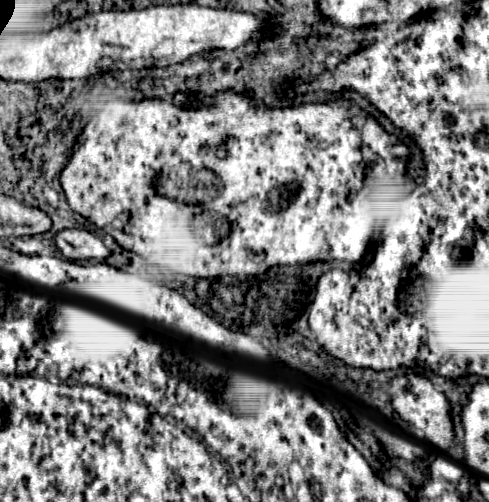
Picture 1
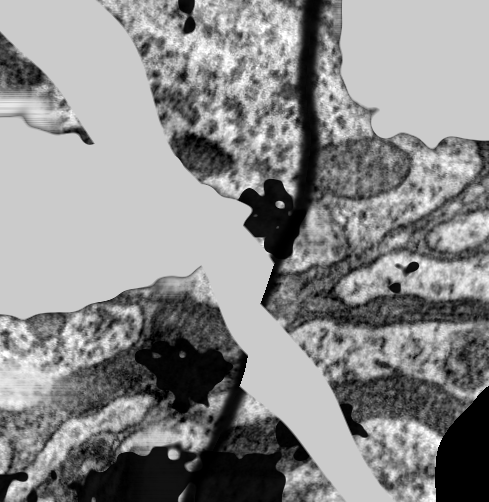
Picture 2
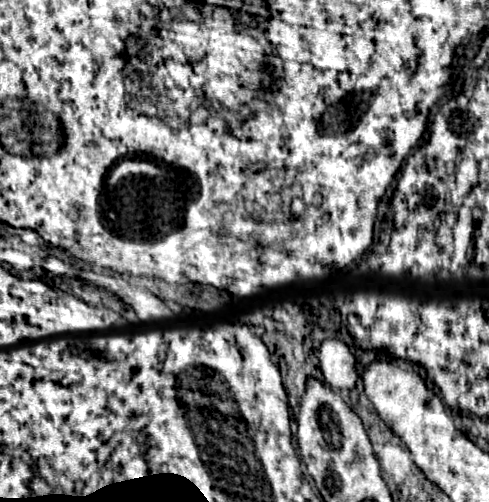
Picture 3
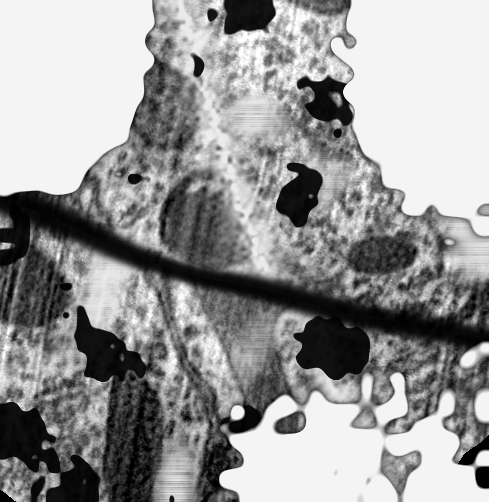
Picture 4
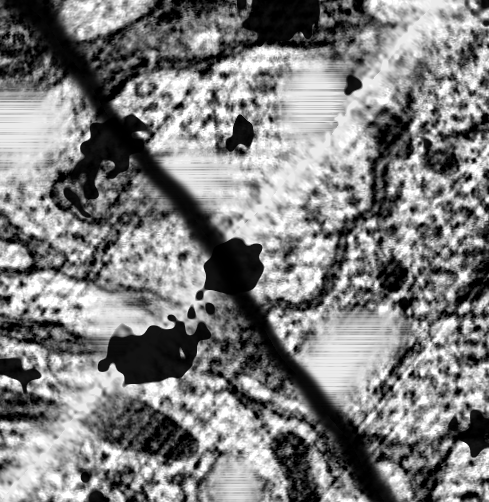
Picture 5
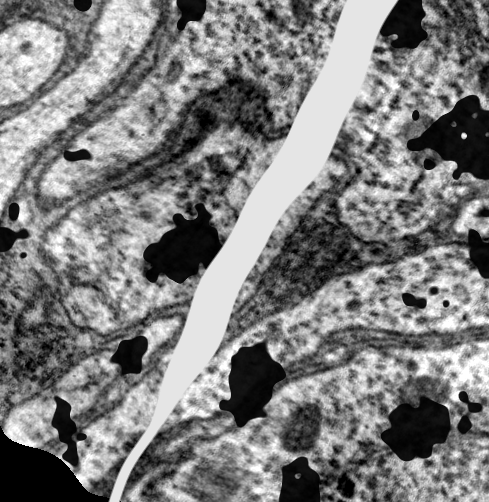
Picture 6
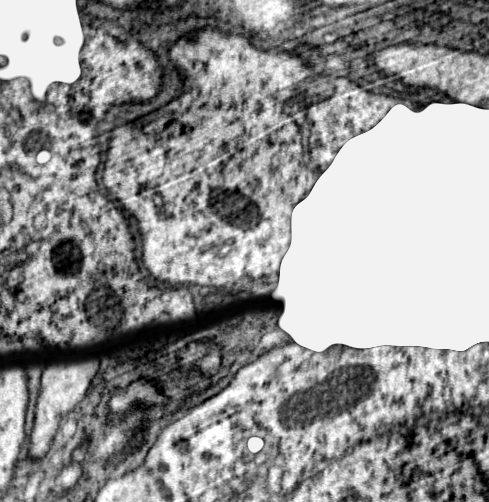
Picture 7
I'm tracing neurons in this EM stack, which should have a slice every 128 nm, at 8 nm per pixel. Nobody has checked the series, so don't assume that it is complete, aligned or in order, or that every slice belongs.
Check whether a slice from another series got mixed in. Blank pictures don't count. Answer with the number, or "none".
none

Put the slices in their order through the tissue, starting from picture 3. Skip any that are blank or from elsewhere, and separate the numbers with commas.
3, 4, 2, 5, 7, 1, 6

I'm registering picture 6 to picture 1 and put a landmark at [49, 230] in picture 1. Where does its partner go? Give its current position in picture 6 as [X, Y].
[106, 372]

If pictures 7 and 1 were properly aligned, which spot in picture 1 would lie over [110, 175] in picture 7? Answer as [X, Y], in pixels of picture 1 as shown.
[422, 168]

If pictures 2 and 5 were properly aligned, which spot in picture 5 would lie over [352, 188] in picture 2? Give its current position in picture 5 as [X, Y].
[100, 216]

